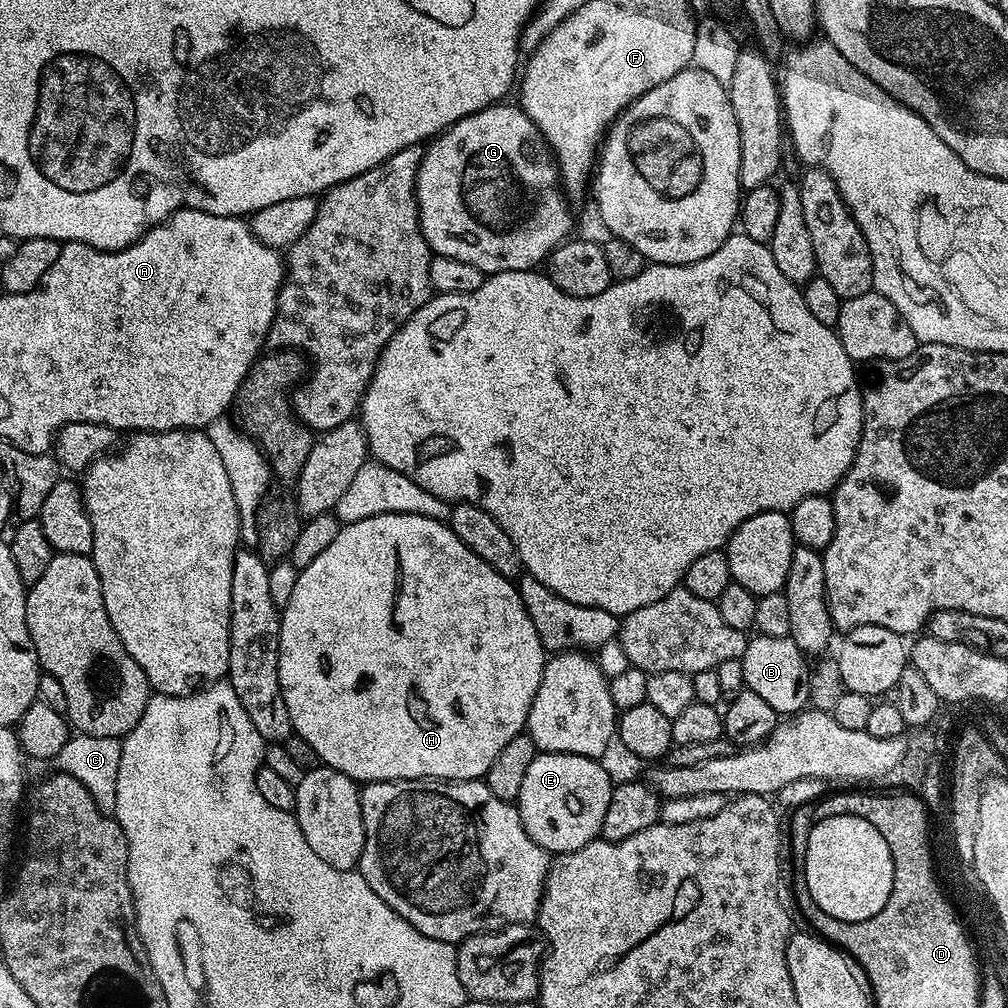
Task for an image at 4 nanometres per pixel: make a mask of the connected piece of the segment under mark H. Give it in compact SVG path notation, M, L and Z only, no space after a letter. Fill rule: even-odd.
M378 514L374 518L362 518L362 522L343 525L338 538L334 538L334 542L330 542L330 546L326 546L326 550L322 550L322 554L318 554L318 558L314 558L314 562L310 562L310 566L299 569L298 582L294 582L294 594L290 594L290 602L286 602L286 606L280 613L278 682L282 690L282 698L286 702L286 710L290 714L293 733L306 738L306 742L310 742L310 746L314 746L314 754L318 754L323 767L338 770L357 782L371 782L373 780L478 780L487 777L490 762L494 762L494 758L498 758L502 746L506 746L506 742L510 742L510 738L519 736L525 731L530 706L534 702L534 694L538 694L538 682L542 682L545 659L546 653L538 638L538 630L534 630L534 622L530 618L530 614L526 614L526 606L522 606L519 587L509 577L498 574L498 570L494 570L494 566L482 562L482 558L478 558L478 554L474 554L474 550L470 550L470 546L466 546L466 542L462 542L462 538L458 538L458 534L454 534L454 530L449 528L445 521L422 518L418 514Z

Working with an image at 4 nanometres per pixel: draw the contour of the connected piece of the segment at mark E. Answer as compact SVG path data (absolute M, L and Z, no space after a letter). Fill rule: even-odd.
M540 752L534 762L530 762L522 790L514 803L520 809L526 834L530 834L530 838L534 838L534 842L538 842L538 846L542 846L549 854L573 852L600 836L602 818L606 818L606 806L610 806L610 794L614 787L614 779L602 765L600 760L557 752Z

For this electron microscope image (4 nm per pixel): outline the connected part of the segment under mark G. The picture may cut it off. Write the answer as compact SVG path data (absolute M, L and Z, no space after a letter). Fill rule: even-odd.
M497 102L491 104L489 108L483 108L480 112L470 114L459 120L458 123L451 124L451 126L444 129L439 136L427 145L416 179L416 205L420 210L420 229L426 238L426 242L432 247L433 253L446 258L458 258L458 262L470 262L470 266L478 266L478 270L482 270L485 274L532 270L543 265L547 261L548 255L559 244L563 244L565 240L569 239L571 232L568 231L572 228L572 212L568 209L569 197L562 187L562 177L558 171L553 153L542 147L540 132L523 108L515 103L512 103L513 105L508 103Z

